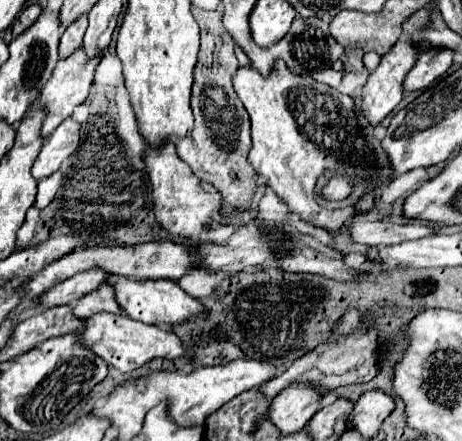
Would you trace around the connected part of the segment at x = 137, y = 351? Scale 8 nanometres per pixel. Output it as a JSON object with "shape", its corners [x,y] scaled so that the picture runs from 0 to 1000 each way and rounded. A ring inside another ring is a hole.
{"shape":[[[210,710],[184,723],[184,746],[167,755],[167,764],[214,810],[223,810],[240,832],[253,832],[258,841],[275,846],[323,814],[357,810],[357,814],[387,814],[400,805],[392,769],[374,751],[357,751],[340,737],[318,737],[310,728],[292,728],[275,714],[245,714],[245,710]]]}

